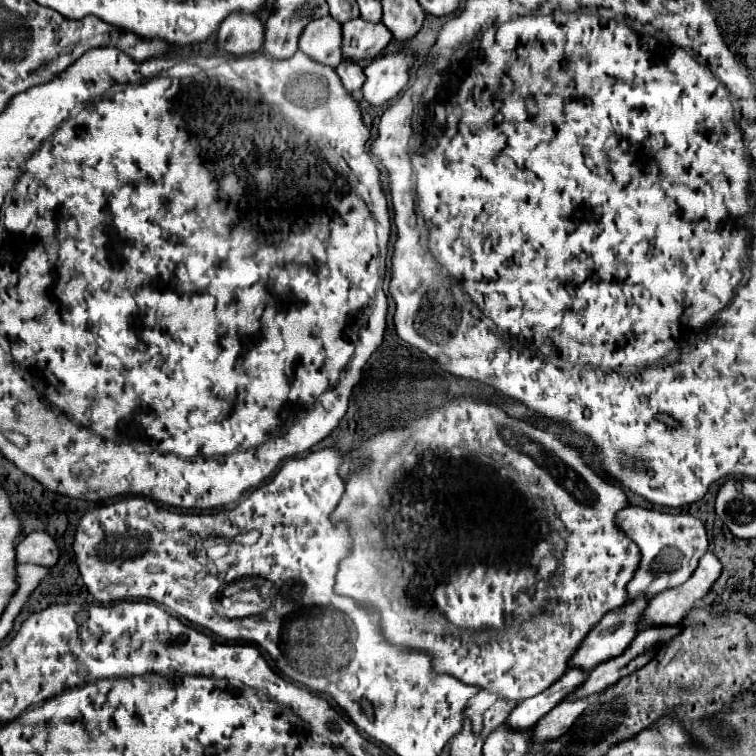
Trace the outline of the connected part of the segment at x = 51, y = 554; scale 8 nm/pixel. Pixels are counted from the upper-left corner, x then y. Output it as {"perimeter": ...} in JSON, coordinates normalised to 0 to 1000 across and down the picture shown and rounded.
{"perimeter":[[[45,702],[21,721],[21,745],[45,745],[69,750],[79,737],[77,721],[61,702]]]}

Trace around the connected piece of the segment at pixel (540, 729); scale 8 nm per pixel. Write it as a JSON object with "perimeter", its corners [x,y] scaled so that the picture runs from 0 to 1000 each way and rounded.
{"perimeter":[[[780,922],[767,925],[767,927],[738,930],[725,946],[720,946],[706,959],[706,980],[728,980],[728,978],[743,975],[778,933],[780,933]]]}

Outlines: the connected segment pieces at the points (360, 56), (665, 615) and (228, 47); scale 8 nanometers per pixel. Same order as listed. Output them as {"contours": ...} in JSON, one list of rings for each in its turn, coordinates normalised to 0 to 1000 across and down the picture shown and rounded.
{"contours":[[[[479,22],[452,30],[452,73],[455,78],[481,81],[500,75],[516,57],[519,44],[505,30],[487,30]]],[[[939,729],[931,731],[929,742],[923,742],[923,753],[915,758],[915,763],[907,771],[860,792],[857,803],[849,808],[847,824],[860,829],[897,824],[915,806],[915,800],[939,782],[952,755],[955,747],[947,739],[947,734]]],[[[307,17],[302,20],[286,46],[286,62],[304,73],[325,73],[341,67],[349,52],[349,33],[339,20]]]]}

